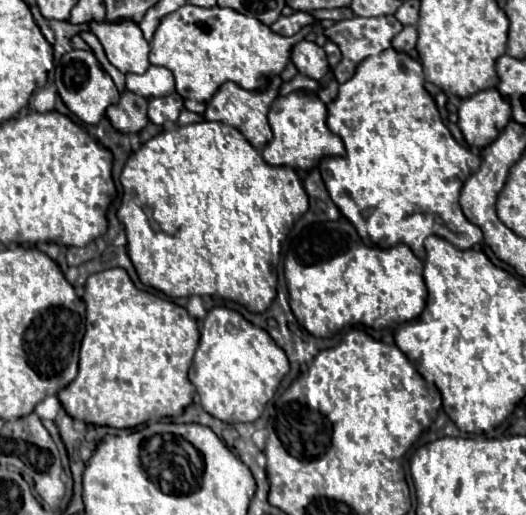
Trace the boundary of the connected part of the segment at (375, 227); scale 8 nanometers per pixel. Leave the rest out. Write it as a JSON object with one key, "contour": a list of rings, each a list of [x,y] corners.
{"contour":[[[394,48],[382,52],[380,56],[370,56],[366,58],[358,68],[356,68],[356,74],[344,82],[338,90],[338,98],[328,106],[328,128],[338,134],[344,142],[344,148],[346,148],[346,156],[344,158],[326,158],[324,162],[320,162],[320,172],[322,172],[322,178],[326,182],[326,188],[330,192],[330,198],[334,200],[334,204],[340,208],[340,212],[354,224],[356,232],[360,234],[362,242],[366,242],[366,246],[372,246],[372,248],[390,248],[390,246],[396,246],[396,244],[408,244],[412,248],[412,252],[424,260],[424,240],[428,236],[440,236],[440,238],[446,238],[450,244],[458,246],[460,250],[468,250],[468,248],[474,248],[476,244],[482,242],[482,232],[478,226],[470,224],[466,220],[466,216],[462,214],[460,206],[458,206],[458,198],[460,198],[460,190],[462,190],[462,184],[466,182],[466,178],[470,174],[474,174],[474,170],[478,170],[480,166],[480,156],[472,154],[470,150],[466,150],[464,146],[460,146],[452,134],[448,132],[448,128],[442,124],[440,120],[440,114],[438,114],[438,108],[432,100],[432,96],[426,92],[424,88],[424,78],[422,78],[422,66],[420,62],[412,60],[410,56],[402,54],[402,52],[396,52]]]}

